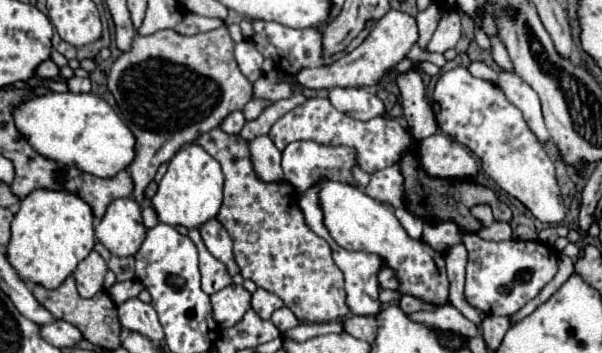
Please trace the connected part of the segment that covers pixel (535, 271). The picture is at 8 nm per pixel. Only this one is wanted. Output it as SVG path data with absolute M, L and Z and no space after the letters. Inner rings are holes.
M467 233L461 243L465 245L469 259L467 259L467 283L465 283L465 297L467 301L481 309L485 315L513 315L523 305L527 305L557 273L557 253L553 247L543 245L539 241L521 241L521 239L509 239L509 241L485 241L475 233Z

